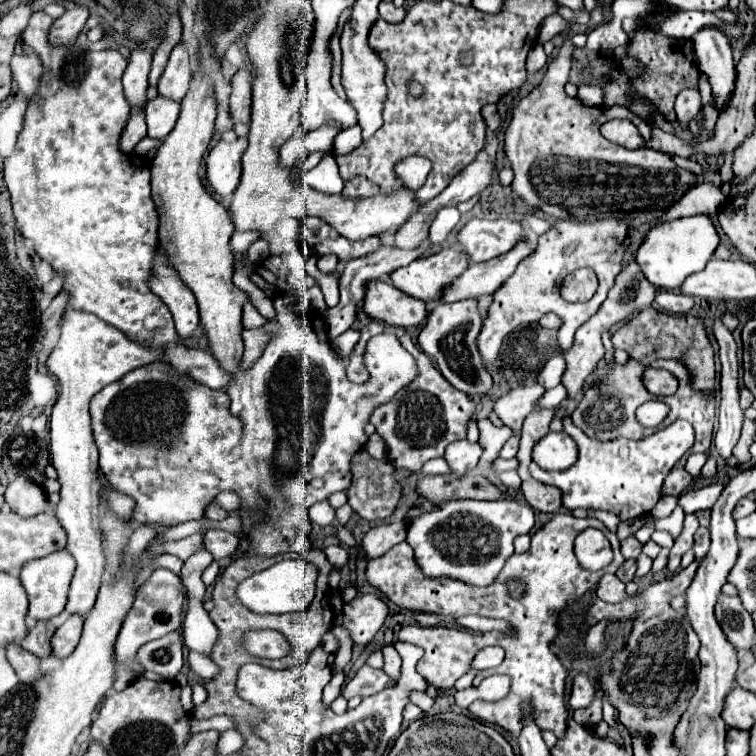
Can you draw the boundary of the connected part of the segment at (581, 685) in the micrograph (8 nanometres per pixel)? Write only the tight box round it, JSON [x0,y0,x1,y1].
[570,674,596,708]

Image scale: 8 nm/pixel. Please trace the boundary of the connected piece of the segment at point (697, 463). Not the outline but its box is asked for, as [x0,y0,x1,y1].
[686,454,706,478]

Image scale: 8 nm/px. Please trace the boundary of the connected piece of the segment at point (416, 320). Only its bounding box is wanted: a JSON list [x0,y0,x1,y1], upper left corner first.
[364,280,428,328]

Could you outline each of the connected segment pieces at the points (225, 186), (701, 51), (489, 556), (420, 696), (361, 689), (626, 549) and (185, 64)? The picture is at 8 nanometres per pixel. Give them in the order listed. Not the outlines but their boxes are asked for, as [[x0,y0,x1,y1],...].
[[206,138,248,196],[694,26,734,110],[408,500,536,586],[412,692,434,712],[342,664,394,700],[620,536,642,558],[158,44,192,102]]

